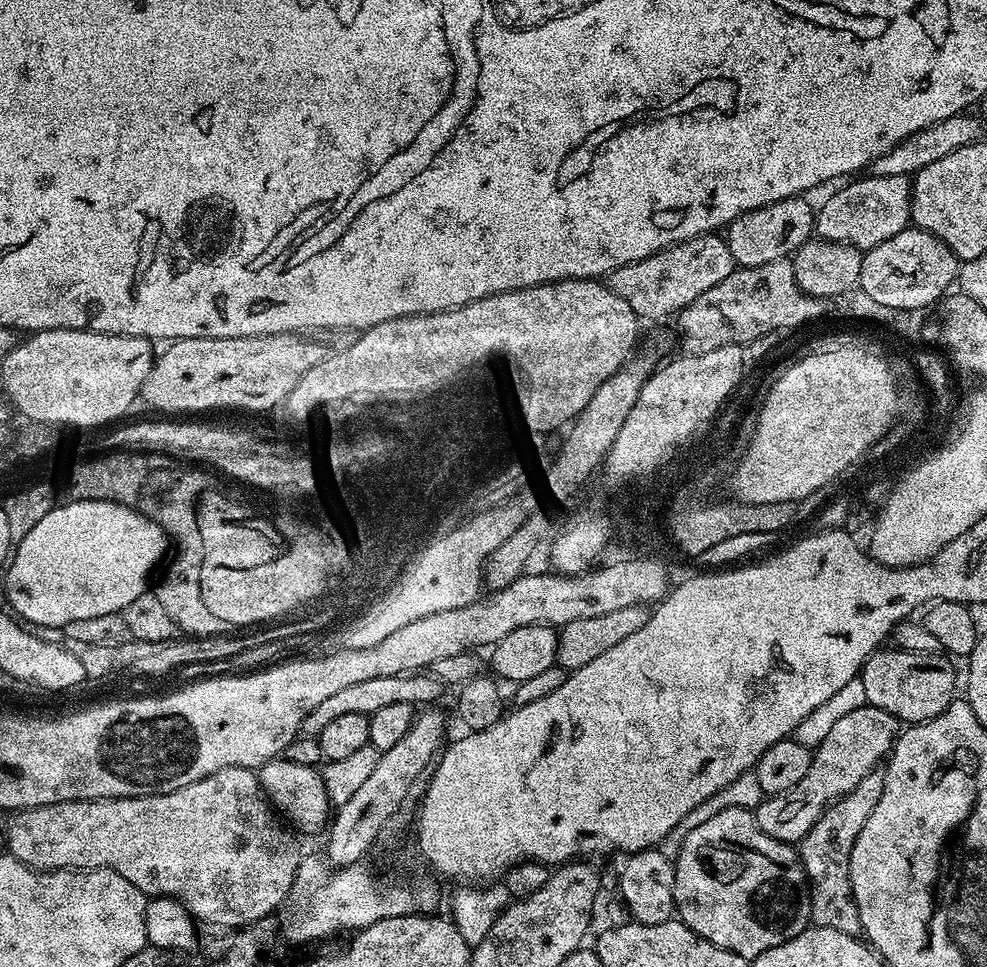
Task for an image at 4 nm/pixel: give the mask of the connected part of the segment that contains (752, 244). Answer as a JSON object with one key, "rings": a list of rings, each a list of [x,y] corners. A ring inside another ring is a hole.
{"rings":[[[803,195],[770,202],[758,210],[750,210],[734,218],[726,229],[728,249],[733,261],[742,268],[766,266],[766,262],[791,257],[806,241],[814,236],[814,204]]]}

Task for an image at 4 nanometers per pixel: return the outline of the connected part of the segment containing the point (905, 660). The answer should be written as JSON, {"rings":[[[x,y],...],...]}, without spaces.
{"rings":[[[884,651],[873,652],[871,658],[861,668],[858,677],[862,687],[866,689],[866,698],[871,707],[886,710],[886,714],[894,714],[894,718],[905,725],[921,724],[930,718],[938,718],[938,714],[942,714],[942,710],[946,710],[946,706],[950,706],[953,700],[957,699],[956,668],[952,665],[955,663],[947,655],[935,652]]]}

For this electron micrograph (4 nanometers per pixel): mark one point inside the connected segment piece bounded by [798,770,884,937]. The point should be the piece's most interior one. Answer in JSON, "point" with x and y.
{"point":[824,853]}

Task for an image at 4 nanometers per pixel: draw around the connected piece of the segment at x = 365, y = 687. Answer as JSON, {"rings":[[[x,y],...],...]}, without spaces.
{"rings":[[[432,674],[365,678],[362,682],[354,682],[350,686],[345,686],[343,690],[336,691],[332,697],[325,698],[319,706],[314,706],[314,710],[310,710],[310,714],[306,714],[306,718],[302,718],[300,730],[303,735],[319,737],[324,727],[342,714],[362,714],[370,717],[374,714],[374,710],[382,710],[385,706],[391,706],[398,702],[406,702],[413,706],[428,706],[439,698],[440,689],[442,689],[440,680]]]}

